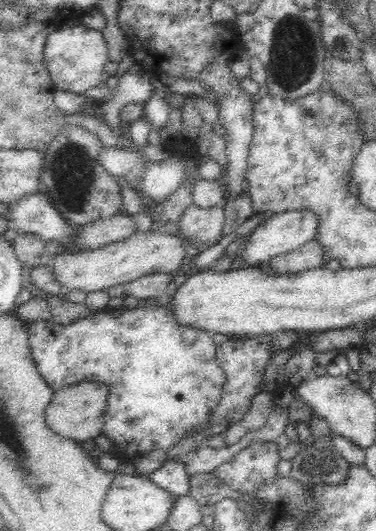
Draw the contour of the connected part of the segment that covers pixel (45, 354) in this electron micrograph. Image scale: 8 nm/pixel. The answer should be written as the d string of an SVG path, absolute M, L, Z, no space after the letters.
M151 303L146 307L126 308L122 314L118 308L98 310L65 325L55 323L53 319L29 321L27 335L32 360L36 361L38 372L53 391L86 379L108 383L110 394L101 432L116 443L110 453L122 462L128 462L154 449L168 451L182 438L187 438L186 433L191 429L200 432L210 426L209 414L220 400L225 374L217 363L217 345L211 333L180 325L172 307Z

